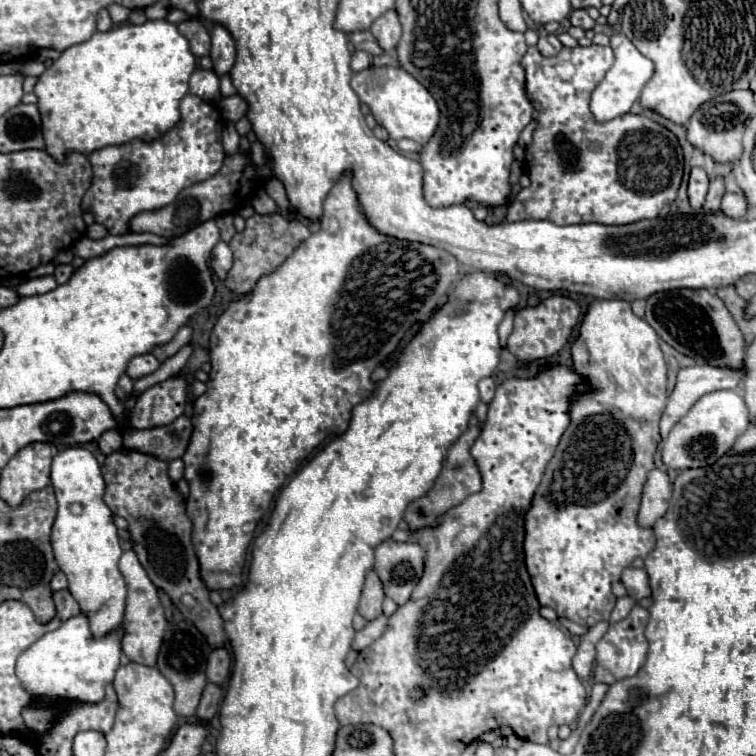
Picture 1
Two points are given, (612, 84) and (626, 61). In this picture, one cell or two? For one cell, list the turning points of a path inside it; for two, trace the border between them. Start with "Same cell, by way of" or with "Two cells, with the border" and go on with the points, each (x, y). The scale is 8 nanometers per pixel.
Same cell, by way of (615, 76)

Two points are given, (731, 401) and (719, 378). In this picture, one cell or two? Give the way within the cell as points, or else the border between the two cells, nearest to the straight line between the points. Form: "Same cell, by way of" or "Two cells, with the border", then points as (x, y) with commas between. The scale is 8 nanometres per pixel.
Two cells, with the border (680, 420), (682, 420), (683, 416), (687, 415), (687, 412), (694, 406), (694, 403), (704, 395), (712, 393), (712, 391), (738, 390)

